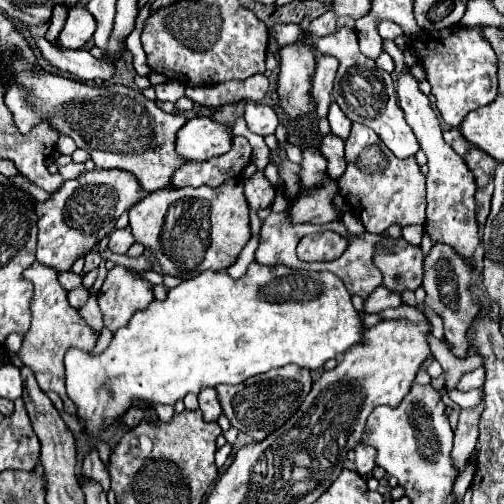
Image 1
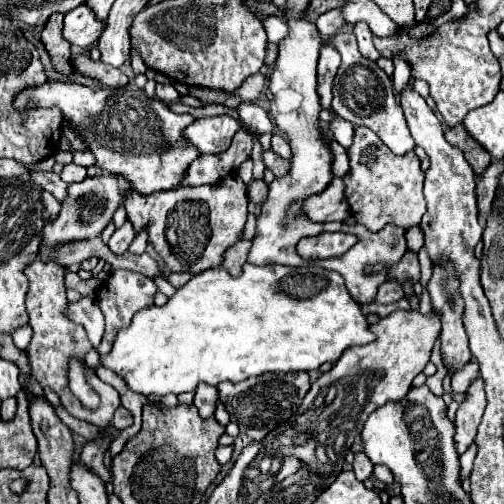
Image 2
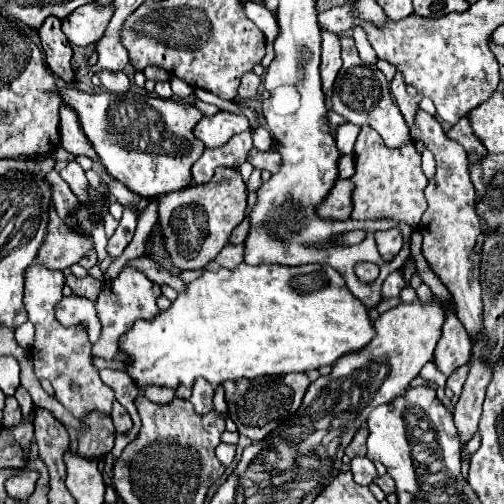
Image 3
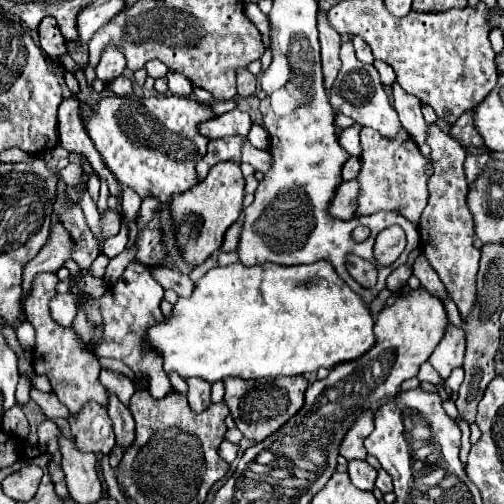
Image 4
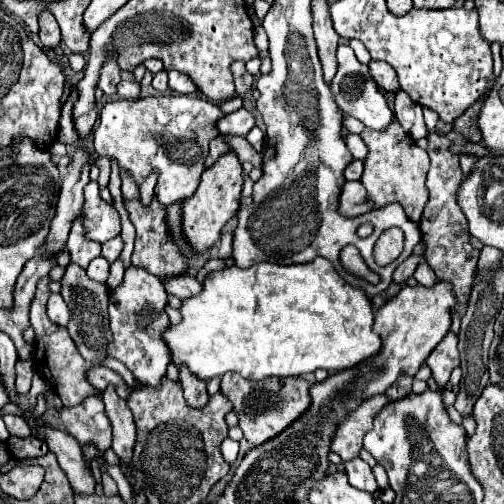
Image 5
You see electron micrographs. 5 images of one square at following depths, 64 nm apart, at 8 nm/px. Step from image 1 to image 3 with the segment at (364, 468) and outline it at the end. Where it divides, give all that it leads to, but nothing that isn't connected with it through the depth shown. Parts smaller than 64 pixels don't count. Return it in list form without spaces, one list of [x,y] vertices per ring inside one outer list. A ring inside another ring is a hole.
[[[366,456],[352,458],[350,466],[352,466],[354,482],[356,482],[356,484],[360,484],[360,486],[368,486],[368,484],[376,478],[376,468],[374,468],[374,464],[372,464]]]

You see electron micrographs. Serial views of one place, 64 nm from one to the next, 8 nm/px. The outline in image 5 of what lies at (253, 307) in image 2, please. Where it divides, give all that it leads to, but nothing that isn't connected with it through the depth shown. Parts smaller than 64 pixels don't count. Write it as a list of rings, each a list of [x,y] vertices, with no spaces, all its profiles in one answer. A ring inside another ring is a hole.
[[[324,258],[294,266],[260,262],[244,270],[234,264],[224,270],[210,272],[202,282],[202,292],[182,300],[180,314],[182,322],[164,330],[164,342],[172,352],[172,364],[176,368],[188,368],[202,380],[212,380],[226,372],[238,372],[248,380],[264,380],[268,376],[302,376],[318,368],[338,372],[374,356],[382,344],[380,336],[372,332],[374,312],[366,294],[344,282],[334,266]]]

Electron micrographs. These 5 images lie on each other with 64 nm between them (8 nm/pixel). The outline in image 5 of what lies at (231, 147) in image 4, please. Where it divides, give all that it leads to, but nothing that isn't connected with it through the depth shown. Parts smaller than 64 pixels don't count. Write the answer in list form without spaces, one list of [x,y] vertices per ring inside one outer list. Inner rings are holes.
[[[216,136],[216,138],[210,142],[210,152],[208,152],[208,158],[206,158],[206,162],[204,162],[204,168],[210,168],[220,156],[224,156],[224,154],[228,154],[228,152],[232,152],[228,140],[226,140],[224,136]]]

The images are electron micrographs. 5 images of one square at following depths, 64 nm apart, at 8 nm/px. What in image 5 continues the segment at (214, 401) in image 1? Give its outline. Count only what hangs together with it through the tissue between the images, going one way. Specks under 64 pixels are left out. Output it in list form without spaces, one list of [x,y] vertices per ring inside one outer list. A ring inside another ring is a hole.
[[[182,368],[180,370],[180,384],[182,384],[184,398],[190,408],[204,408],[204,404],[208,404],[210,396],[206,390],[206,380],[200,380],[194,374],[190,374],[186,368]]]

